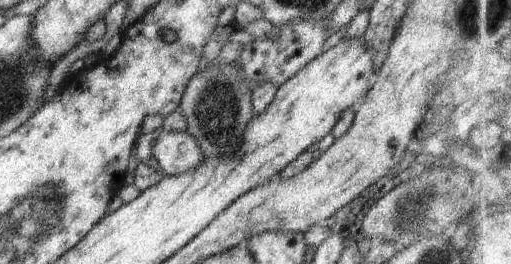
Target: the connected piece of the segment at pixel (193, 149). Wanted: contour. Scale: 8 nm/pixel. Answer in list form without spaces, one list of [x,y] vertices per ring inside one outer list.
[[[162,129],[153,144],[151,156],[156,158],[163,173],[168,176],[176,176],[188,168],[196,168],[205,158],[191,133]]]

